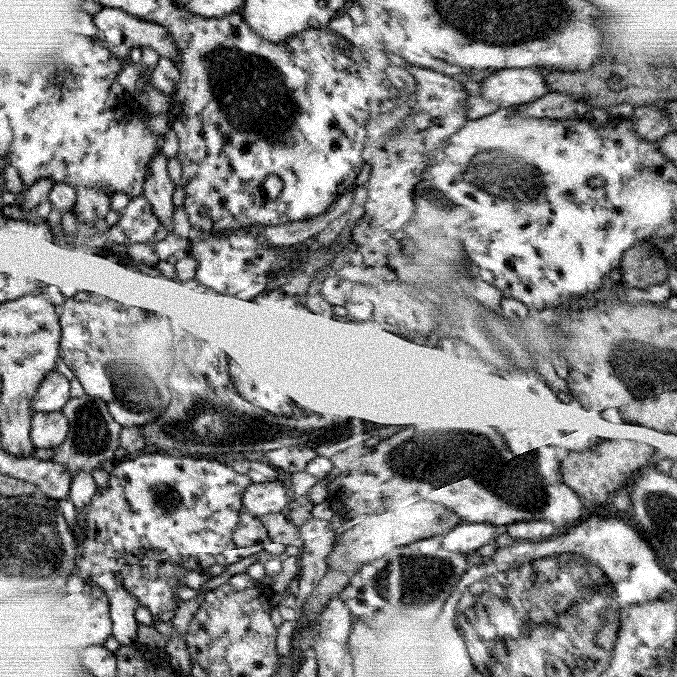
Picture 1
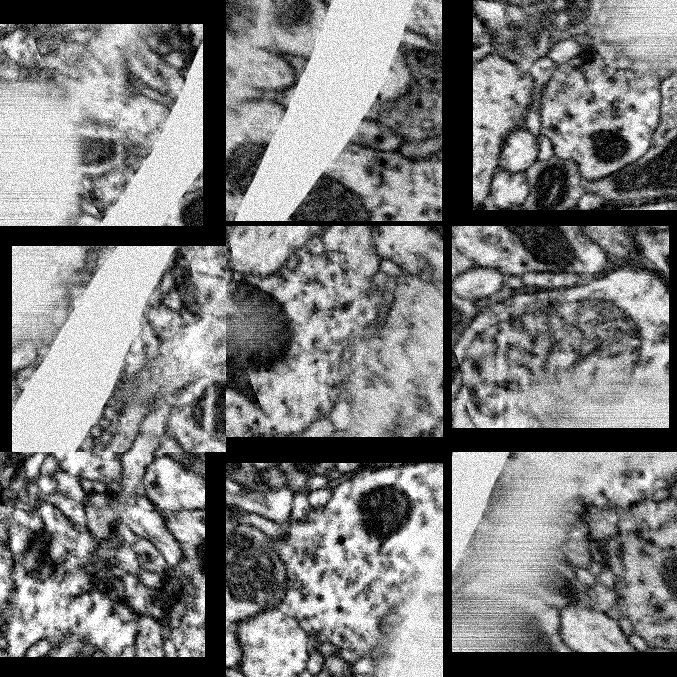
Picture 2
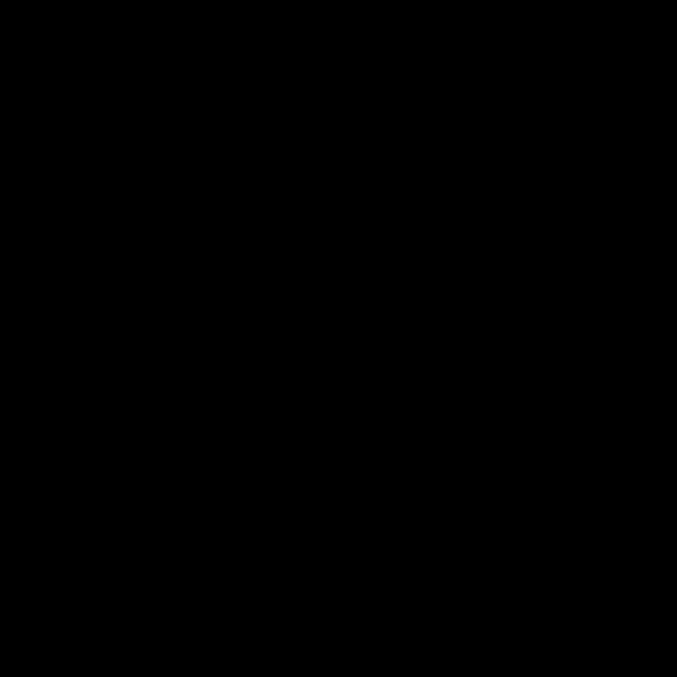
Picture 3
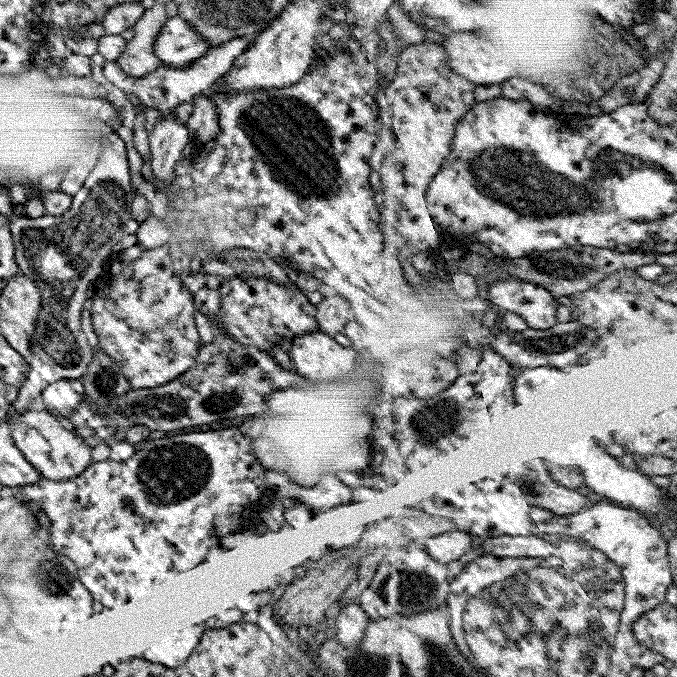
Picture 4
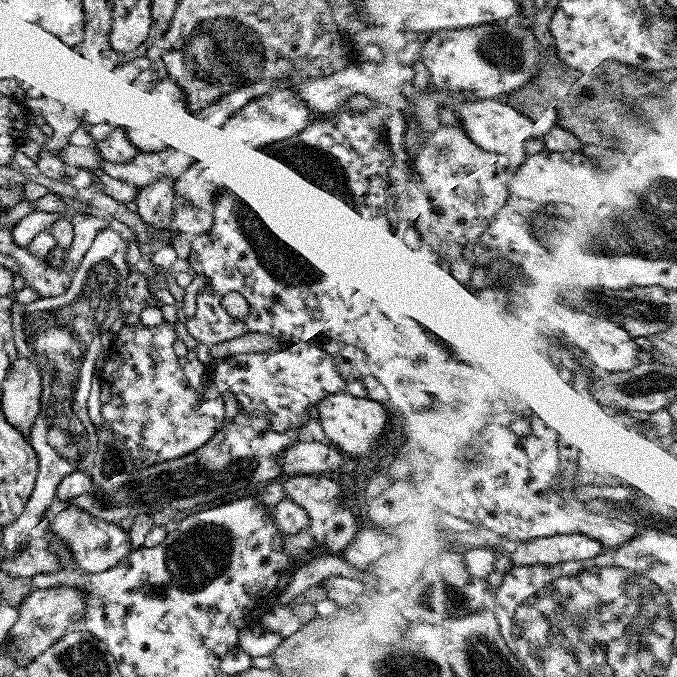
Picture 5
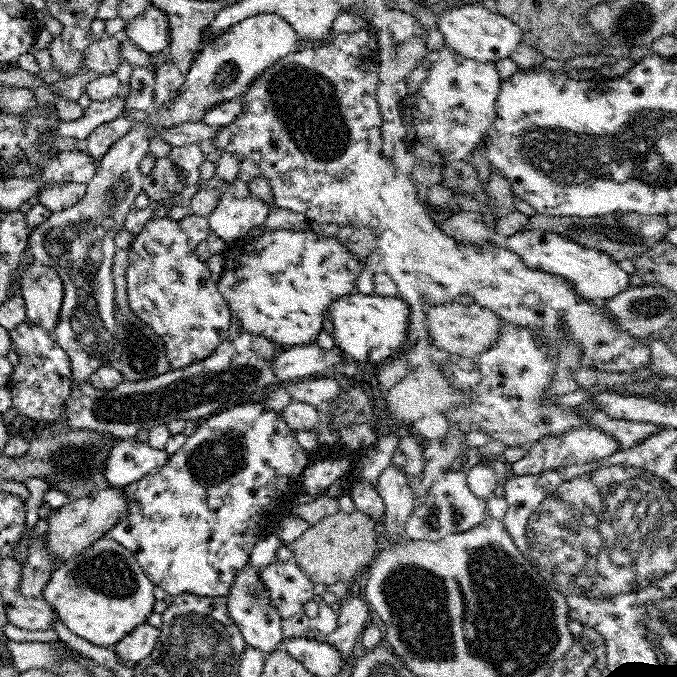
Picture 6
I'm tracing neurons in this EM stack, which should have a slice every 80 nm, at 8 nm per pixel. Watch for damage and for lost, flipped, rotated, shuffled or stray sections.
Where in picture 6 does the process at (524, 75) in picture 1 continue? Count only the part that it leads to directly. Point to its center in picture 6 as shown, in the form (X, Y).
(472, 31)

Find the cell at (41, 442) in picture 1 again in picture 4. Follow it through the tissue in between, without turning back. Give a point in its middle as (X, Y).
(61, 397)

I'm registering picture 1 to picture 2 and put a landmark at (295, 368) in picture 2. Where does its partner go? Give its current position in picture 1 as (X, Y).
(315, 155)

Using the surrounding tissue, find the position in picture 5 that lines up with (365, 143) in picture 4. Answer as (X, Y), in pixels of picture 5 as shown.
(379, 177)

